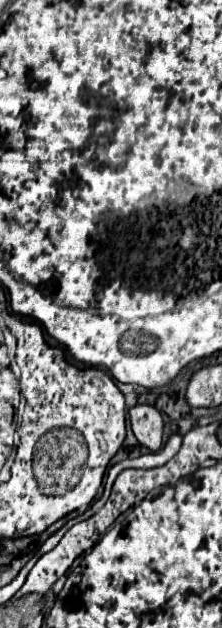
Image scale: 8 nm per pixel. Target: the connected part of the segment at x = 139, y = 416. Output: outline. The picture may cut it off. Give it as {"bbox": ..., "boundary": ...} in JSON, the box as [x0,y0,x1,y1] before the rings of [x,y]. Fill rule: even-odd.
{"bbox":[129,405,163,451],"boundary":[[[135,405],[129,409],[129,419],[137,441],[149,451],[159,451],[163,445],[163,418],[151,405]]]}

